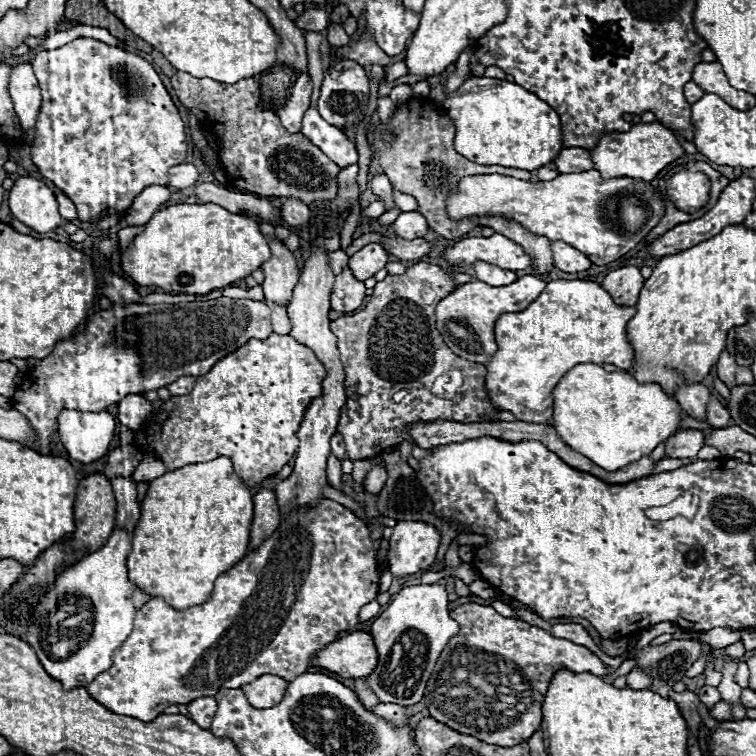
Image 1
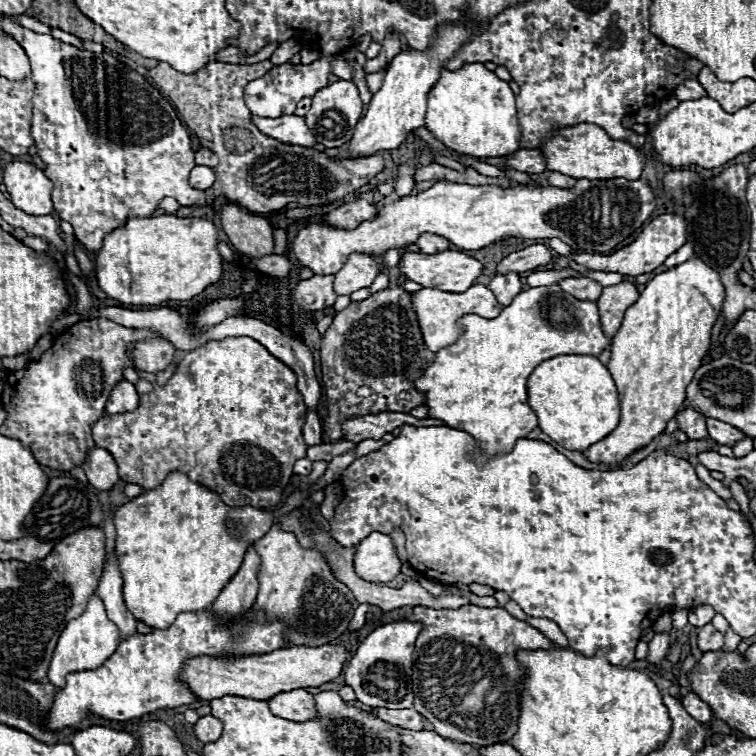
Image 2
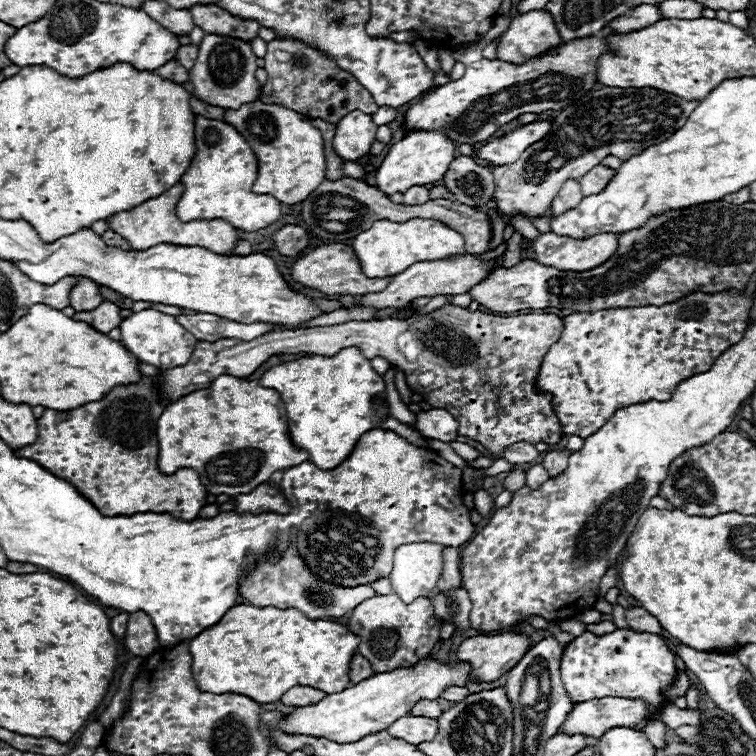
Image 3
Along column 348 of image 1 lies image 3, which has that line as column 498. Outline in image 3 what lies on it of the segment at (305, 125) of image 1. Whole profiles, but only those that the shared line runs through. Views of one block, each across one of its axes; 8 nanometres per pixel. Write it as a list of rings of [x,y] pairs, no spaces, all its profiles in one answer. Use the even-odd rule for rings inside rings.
[[[548,120],[520,126],[514,132],[508,132],[506,136],[490,140],[488,144],[484,144],[478,150],[478,158],[490,160],[490,162],[494,162],[498,166],[512,164],[512,162],[516,162],[520,158],[520,154],[526,148],[530,148],[534,142],[542,140],[548,132],[550,132],[550,122]]]

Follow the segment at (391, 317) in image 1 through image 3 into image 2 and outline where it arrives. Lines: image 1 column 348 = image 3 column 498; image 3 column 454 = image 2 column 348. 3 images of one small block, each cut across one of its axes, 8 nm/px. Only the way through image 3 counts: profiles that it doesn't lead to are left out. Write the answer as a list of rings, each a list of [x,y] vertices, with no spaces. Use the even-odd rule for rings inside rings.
[[[402,284],[388,286],[376,294],[372,294],[368,300],[352,302],[348,308],[338,312],[334,316],[332,326],[324,332],[322,338],[322,382],[326,390],[326,402],[328,402],[328,416],[324,420],[324,430],[330,440],[342,438],[342,422],[348,418],[358,418],[366,414],[380,414],[380,412],[404,412],[408,414],[416,406],[422,406],[426,402],[426,396],[416,390],[414,380],[420,378],[432,362],[436,354],[430,352],[424,344],[422,330],[412,306],[412,294],[402,288]],[[368,386],[372,392],[368,398],[356,396],[358,388]]]

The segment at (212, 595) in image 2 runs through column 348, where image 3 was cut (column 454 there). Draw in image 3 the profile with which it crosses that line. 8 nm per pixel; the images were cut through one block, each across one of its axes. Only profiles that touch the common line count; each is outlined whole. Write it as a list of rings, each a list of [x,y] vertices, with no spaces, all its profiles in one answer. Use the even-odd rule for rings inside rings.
[[[426,438],[426,442],[430,444],[432,450],[436,450],[442,458],[446,458],[448,462],[452,462],[454,466],[458,466],[458,468],[464,468],[464,466],[466,466],[466,462],[452,450],[452,446],[450,446],[448,442],[440,442],[440,440],[434,440],[434,438],[432,438],[432,440]]]

